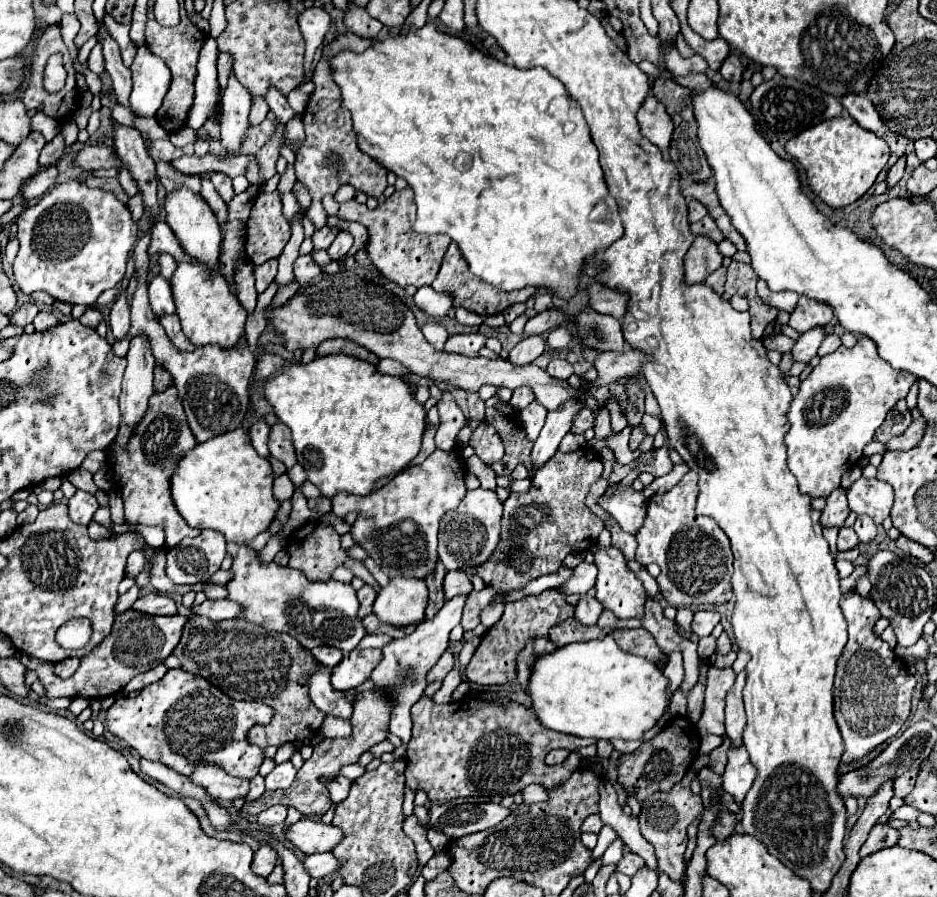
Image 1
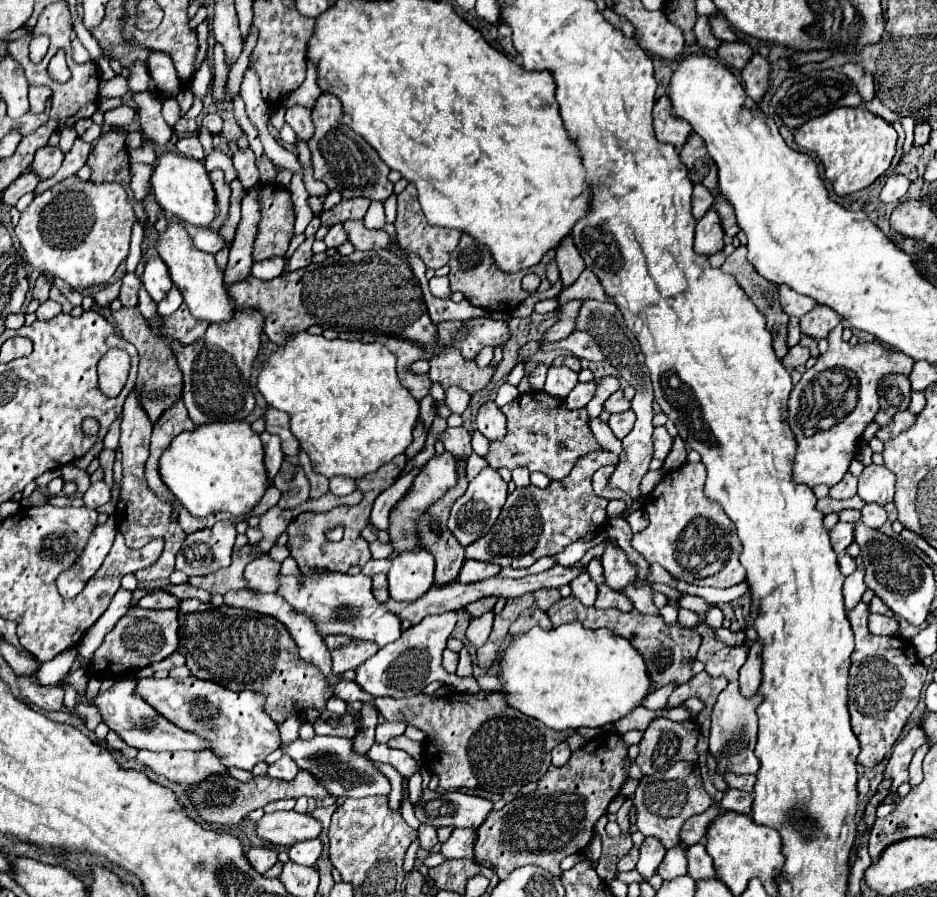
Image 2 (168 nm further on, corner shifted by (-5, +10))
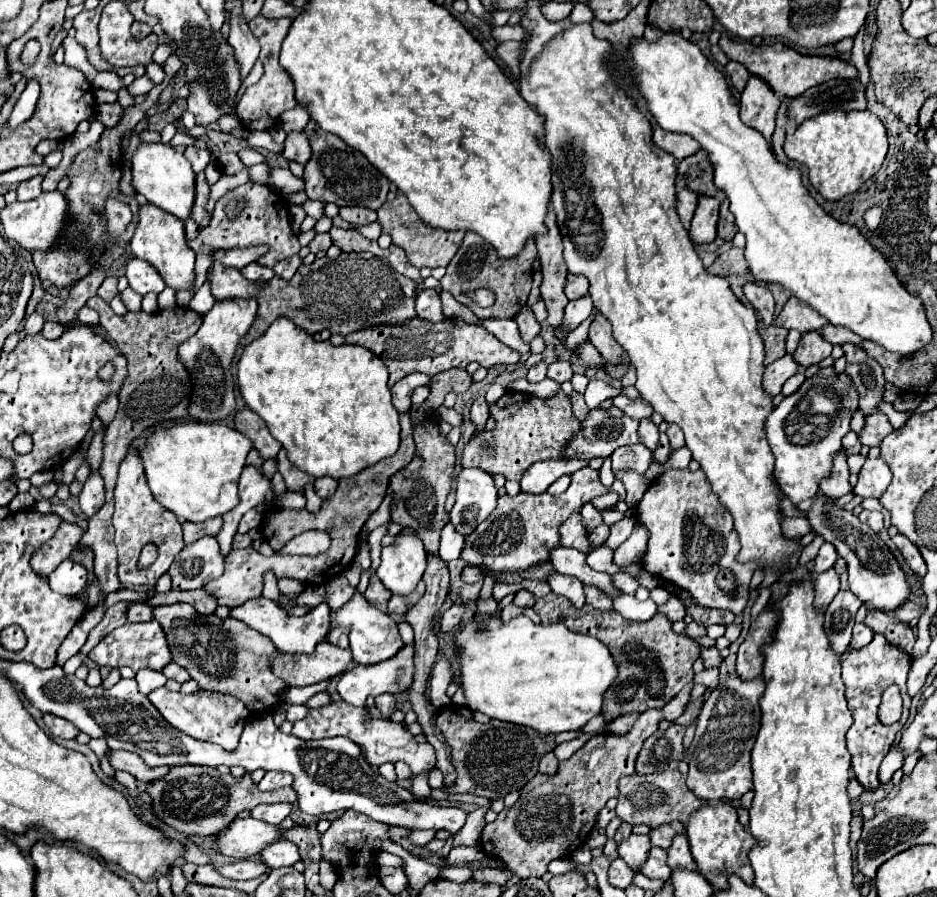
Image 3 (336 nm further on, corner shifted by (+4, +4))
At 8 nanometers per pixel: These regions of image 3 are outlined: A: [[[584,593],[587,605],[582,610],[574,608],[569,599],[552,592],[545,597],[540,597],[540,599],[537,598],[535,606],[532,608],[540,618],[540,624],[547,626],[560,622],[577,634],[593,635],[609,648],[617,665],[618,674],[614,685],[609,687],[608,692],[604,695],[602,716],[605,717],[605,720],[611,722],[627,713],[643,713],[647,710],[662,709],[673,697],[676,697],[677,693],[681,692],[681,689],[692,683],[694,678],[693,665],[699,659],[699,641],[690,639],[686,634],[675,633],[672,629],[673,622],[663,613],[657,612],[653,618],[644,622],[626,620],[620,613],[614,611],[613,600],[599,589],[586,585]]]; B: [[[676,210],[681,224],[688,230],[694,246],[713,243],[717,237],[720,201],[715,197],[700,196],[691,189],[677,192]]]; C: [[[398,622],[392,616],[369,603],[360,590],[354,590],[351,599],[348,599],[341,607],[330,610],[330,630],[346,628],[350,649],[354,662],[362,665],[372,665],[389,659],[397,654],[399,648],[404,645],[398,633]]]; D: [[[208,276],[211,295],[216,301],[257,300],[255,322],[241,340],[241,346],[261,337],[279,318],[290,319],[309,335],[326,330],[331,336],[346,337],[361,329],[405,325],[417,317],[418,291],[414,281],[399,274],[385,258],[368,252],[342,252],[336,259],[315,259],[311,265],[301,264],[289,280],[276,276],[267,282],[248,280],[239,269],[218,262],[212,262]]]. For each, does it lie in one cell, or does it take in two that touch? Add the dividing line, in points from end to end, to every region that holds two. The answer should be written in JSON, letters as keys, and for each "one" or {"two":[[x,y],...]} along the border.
{"A":{"two":[[587,605],[598,608],[601,611],[613,611]]},"B":{"two":[[700,196],[694,208],[688,230]]},"C":"one","D":"one"}

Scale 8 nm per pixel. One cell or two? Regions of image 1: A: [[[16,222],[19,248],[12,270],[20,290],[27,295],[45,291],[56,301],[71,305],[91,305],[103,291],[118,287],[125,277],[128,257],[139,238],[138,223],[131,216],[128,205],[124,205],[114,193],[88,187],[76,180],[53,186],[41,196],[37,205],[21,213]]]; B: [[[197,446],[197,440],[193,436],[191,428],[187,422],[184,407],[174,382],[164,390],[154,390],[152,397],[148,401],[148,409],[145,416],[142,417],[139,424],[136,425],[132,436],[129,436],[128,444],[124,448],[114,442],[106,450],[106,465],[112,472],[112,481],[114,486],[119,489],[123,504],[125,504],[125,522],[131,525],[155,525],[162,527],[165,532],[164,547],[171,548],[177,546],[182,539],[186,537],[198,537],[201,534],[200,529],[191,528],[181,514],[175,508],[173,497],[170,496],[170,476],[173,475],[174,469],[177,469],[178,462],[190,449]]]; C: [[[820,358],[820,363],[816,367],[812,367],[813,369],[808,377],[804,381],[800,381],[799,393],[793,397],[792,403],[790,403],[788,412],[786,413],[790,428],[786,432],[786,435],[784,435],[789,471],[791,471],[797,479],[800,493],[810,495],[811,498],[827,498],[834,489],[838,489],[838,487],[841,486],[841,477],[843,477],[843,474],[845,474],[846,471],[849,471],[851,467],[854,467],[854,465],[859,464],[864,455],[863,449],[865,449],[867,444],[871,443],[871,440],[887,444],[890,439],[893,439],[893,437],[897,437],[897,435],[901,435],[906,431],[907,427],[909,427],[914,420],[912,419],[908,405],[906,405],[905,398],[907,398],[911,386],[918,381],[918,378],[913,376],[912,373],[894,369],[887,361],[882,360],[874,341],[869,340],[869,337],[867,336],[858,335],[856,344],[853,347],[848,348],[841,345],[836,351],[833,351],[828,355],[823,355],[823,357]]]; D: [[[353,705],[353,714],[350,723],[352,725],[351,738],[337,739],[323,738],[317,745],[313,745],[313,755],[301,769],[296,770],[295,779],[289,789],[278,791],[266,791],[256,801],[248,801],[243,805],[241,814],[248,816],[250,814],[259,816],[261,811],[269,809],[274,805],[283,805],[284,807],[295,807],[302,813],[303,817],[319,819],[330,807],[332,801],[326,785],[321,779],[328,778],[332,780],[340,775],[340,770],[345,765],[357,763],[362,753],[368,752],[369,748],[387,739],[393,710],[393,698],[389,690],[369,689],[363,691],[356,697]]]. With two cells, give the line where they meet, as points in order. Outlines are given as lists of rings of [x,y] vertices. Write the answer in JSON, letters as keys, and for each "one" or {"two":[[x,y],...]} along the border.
{"A":"one","B":"one","C":{"two":[[904,399],[901,398],[886,413],[884,420],[874,431],[874,439]]},"D":"one"}

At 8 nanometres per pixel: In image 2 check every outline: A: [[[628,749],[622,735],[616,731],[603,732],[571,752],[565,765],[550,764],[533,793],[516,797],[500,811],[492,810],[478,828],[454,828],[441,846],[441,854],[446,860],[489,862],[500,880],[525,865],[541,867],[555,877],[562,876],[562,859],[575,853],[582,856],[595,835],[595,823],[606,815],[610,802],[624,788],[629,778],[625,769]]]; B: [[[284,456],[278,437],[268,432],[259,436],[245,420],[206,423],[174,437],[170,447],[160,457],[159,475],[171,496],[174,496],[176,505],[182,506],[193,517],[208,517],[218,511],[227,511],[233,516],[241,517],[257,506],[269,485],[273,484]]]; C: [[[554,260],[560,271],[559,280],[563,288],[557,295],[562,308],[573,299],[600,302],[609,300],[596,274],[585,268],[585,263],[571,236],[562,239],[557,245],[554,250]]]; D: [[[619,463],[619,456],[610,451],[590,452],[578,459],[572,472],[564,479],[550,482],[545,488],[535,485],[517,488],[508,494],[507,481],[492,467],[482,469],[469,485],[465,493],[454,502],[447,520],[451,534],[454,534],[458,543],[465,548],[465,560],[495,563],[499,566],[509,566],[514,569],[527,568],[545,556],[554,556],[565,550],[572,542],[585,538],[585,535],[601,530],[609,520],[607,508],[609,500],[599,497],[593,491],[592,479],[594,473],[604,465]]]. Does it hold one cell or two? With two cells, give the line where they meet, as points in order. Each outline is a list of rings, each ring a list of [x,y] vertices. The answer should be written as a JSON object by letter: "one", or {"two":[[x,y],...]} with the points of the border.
{"A":{"two":[[477,828],[474,831],[475,839],[472,851],[475,859]]},"B":{"two":[[260,436],[263,464],[267,481],[270,484]]},"C":{"two":[[585,268],[572,283],[563,288]]},"D":{"two":[[508,494],[490,529],[464,547]]}}

